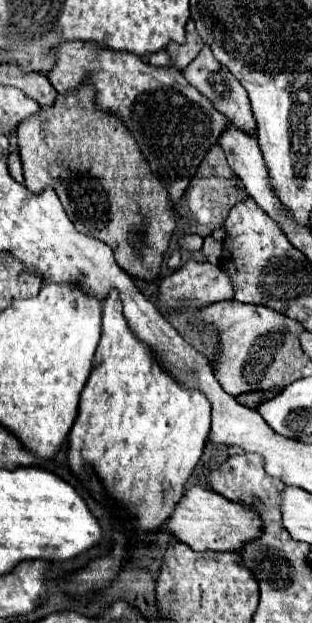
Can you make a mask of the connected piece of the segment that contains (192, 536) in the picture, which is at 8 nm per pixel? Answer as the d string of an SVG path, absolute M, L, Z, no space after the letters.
M191 487L189 493L185 493L185 497L175 505L175 511L167 523L173 535L195 551L239 551L263 531L261 517L253 507L233 503L223 495L201 487Z

